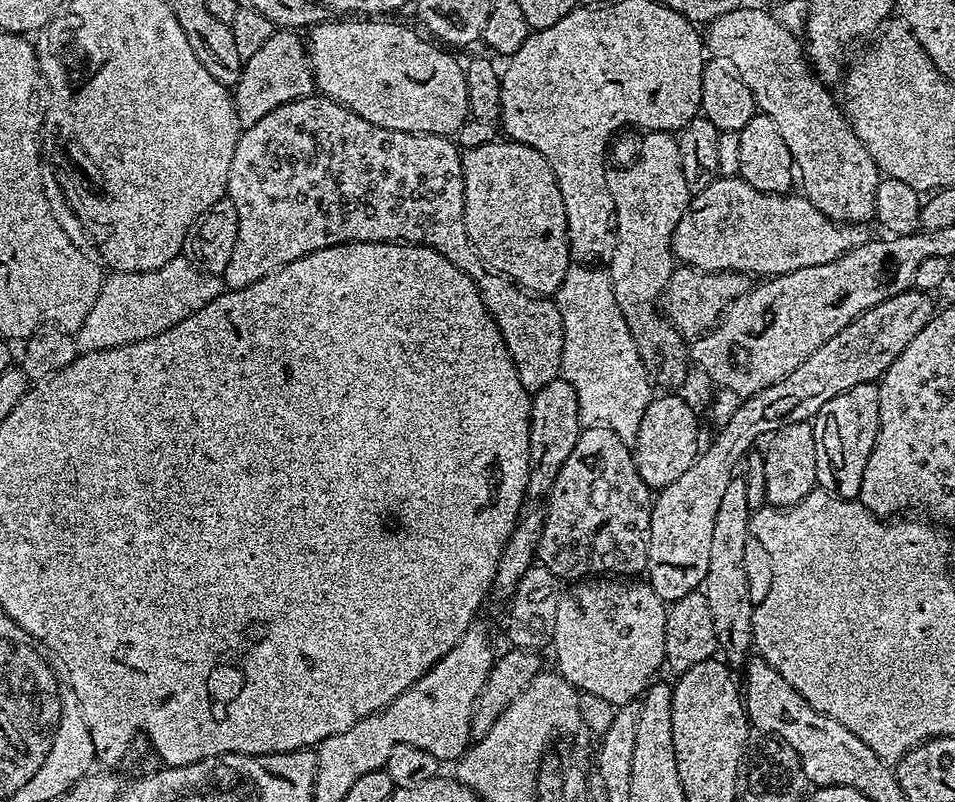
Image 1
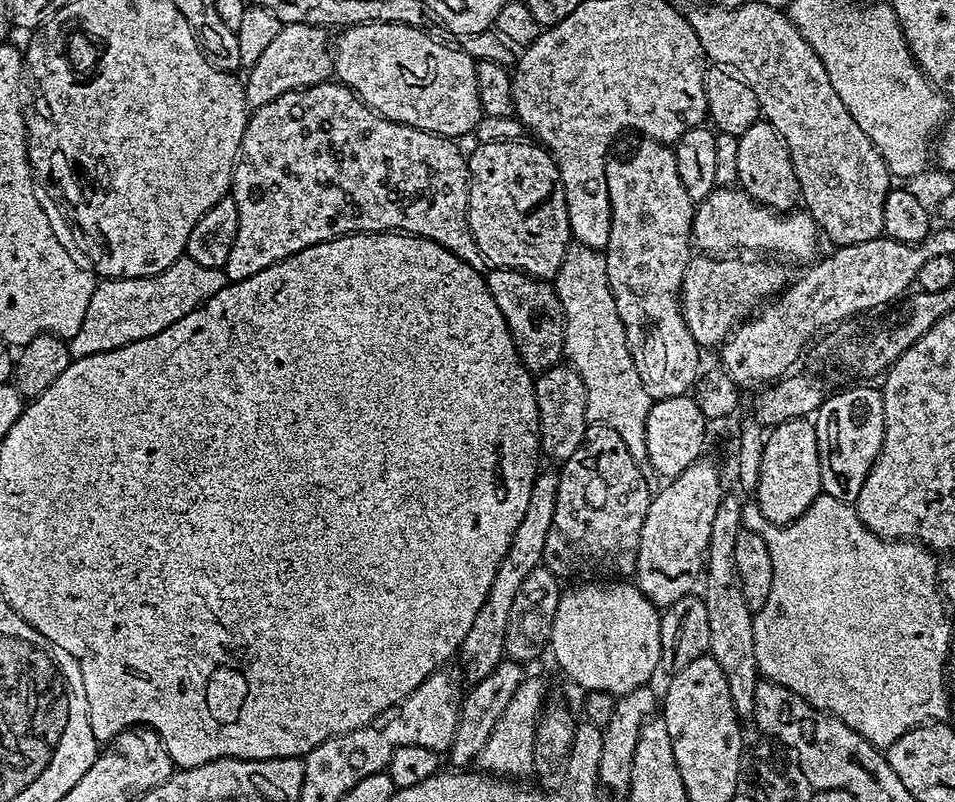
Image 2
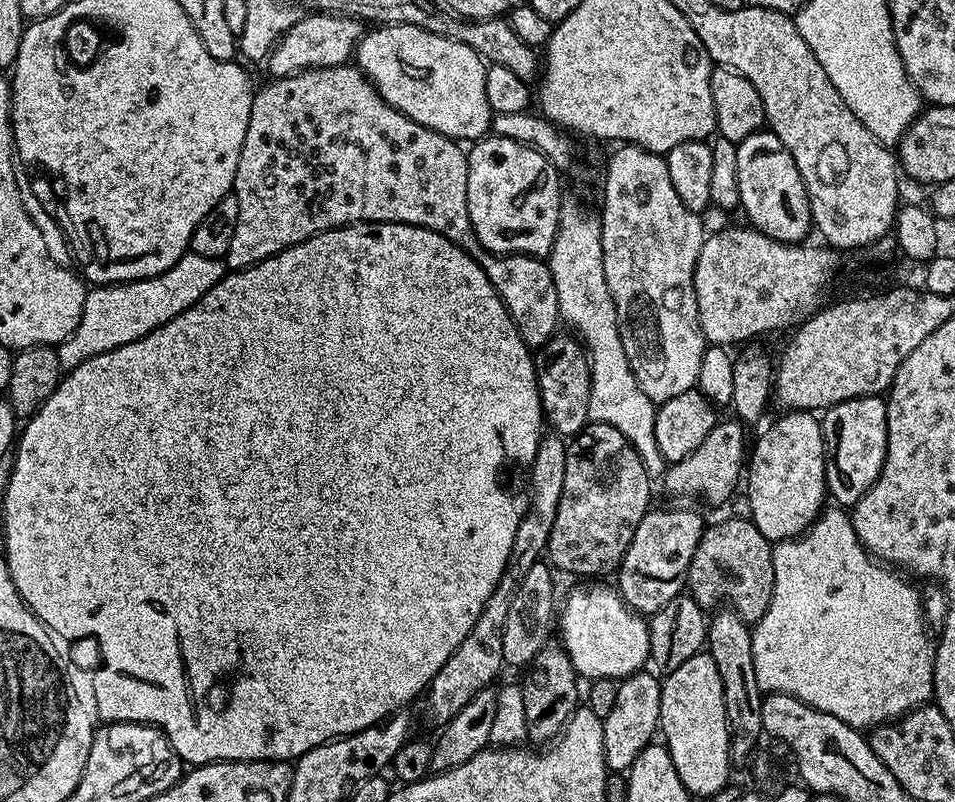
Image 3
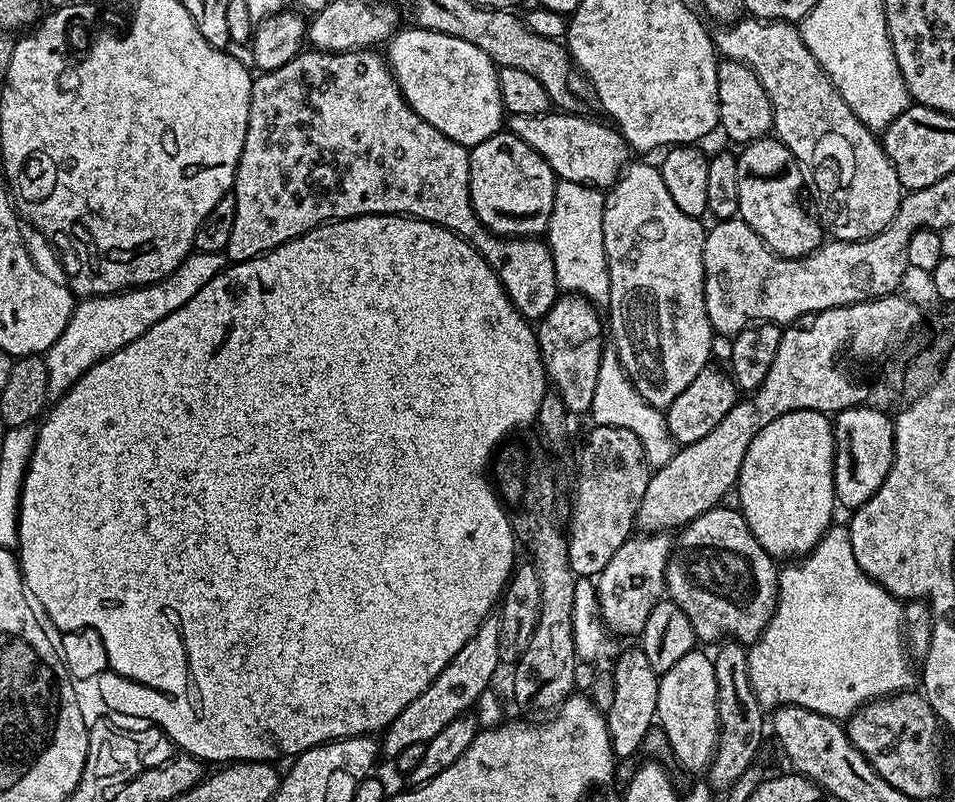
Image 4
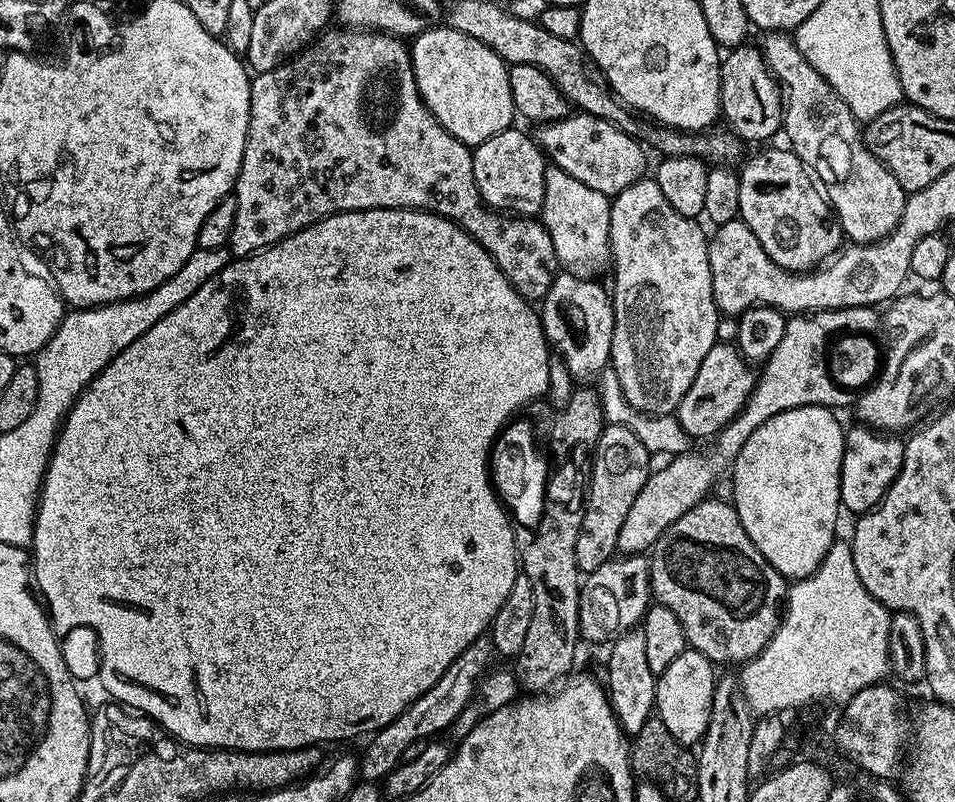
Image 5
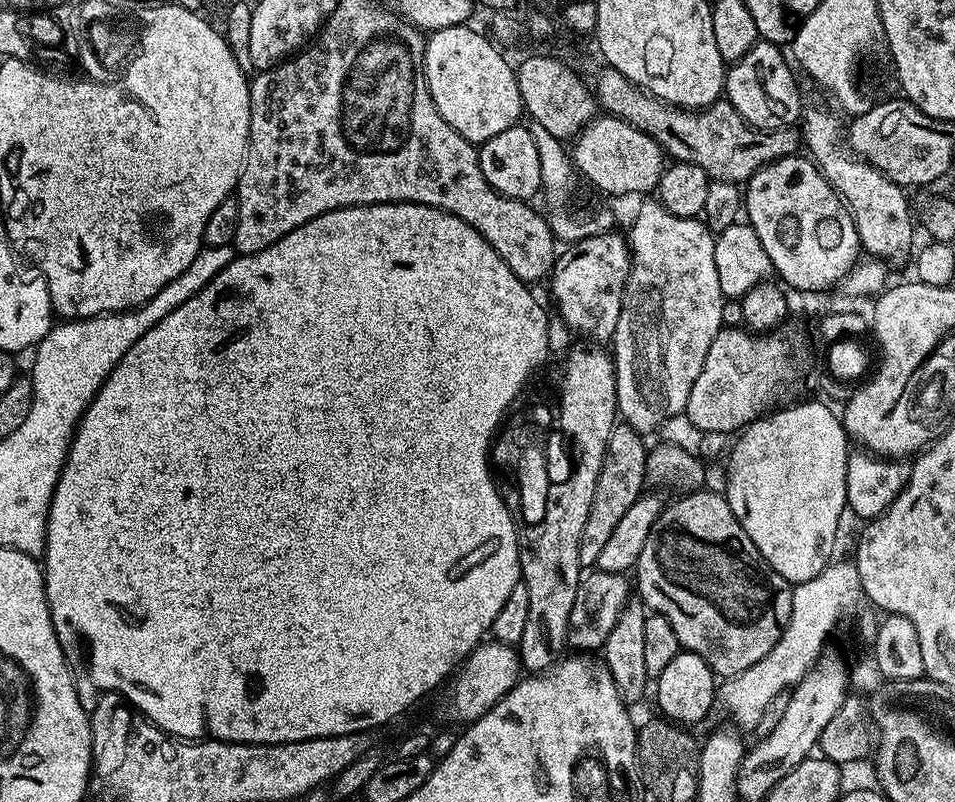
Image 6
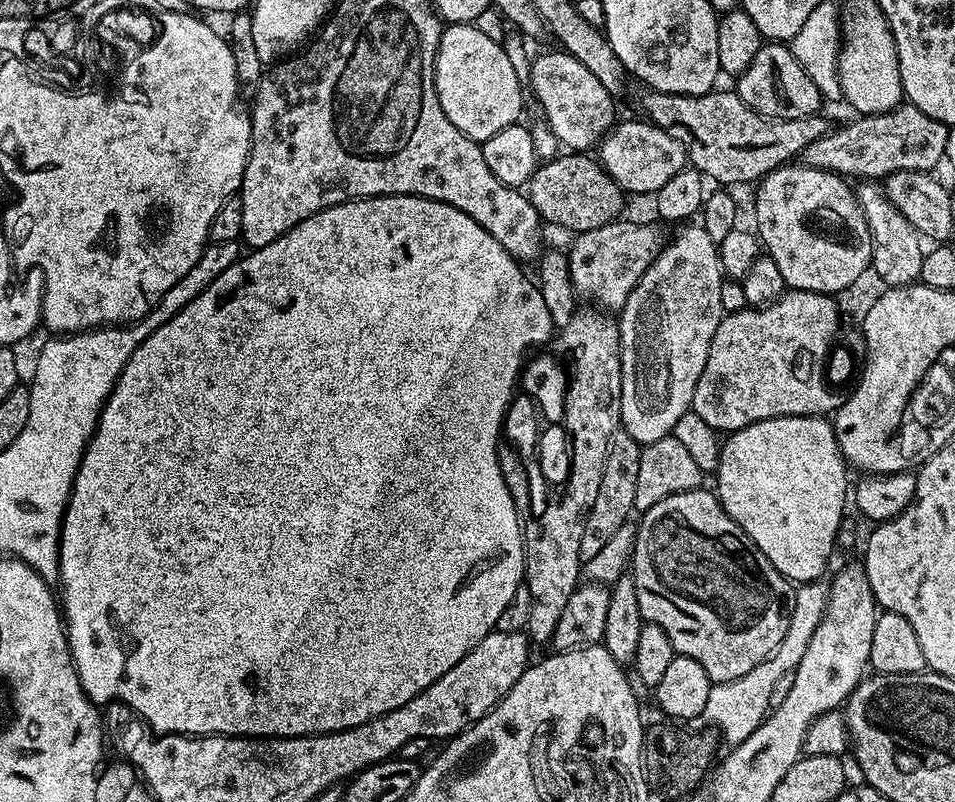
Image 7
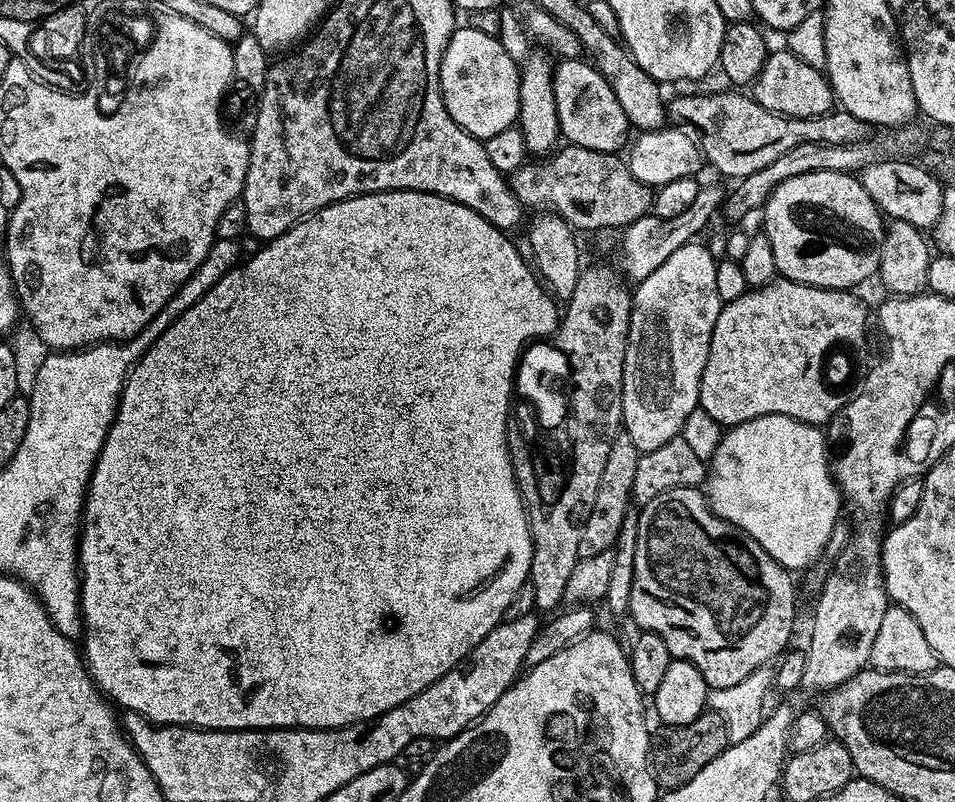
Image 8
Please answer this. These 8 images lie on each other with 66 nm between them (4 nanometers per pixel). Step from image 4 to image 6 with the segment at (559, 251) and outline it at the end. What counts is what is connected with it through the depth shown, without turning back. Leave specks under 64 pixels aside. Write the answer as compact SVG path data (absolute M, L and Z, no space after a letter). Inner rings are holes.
M529 119L526 127L534 140L534 146L537 147L539 169L541 171L541 193L545 196L547 204L553 209L552 216L549 217L549 224L552 227L553 235L559 241L566 240L568 244L576 243L584 237L593 236L594 233L609 231L612 227L612 216L606 210L600 210L594 214L590 212L580 212L571 210L567 205L570 202L572 192L570 190L576 174L571 155L567 147L552 134L547 133L543 125Z

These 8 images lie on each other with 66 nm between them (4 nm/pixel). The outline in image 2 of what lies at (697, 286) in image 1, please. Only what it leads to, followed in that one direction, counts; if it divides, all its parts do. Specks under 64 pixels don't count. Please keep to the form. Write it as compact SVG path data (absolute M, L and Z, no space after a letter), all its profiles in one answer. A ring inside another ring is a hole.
M707 254L693 255L682 278L680 309L694 342L704 350L719 349L739 324L753 315L765 301L779 296L788 287L790 275L788 276L787 270L783 267L787 268L776 258L749 258L744 254L725 254L718 257Z

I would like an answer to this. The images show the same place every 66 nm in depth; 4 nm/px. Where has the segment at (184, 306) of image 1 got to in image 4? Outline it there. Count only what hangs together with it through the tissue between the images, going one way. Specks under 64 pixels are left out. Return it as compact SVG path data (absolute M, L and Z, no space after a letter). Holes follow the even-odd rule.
M193 251L171 274L153 284L141 288L129 288L126 292L115 292L109 296L90 296L81 299L73 307L70 322L66 322L66 330L58 334L58 342L50 346L43 353L46 362L46 376L48 378L49 397L59 398L86 374L98 362L102 362L110 354L122 350L122 346L130 346L134 338L142 338L150 326L158 326L162 318L174 314L210 278L214 278L226 267L224 252L198 252Z

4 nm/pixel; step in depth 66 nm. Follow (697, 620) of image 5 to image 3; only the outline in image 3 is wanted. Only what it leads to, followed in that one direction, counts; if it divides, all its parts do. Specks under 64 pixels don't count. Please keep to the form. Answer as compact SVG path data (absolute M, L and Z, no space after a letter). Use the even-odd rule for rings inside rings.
M726 518L722 521L721 524L716 524L713 526L705 527L704 535L701 536L698 546L694 550L694 558L690 562L688 567L688 575L686 577L686 588L690 595L700 604L701 608L705 610L715 609L717 606L715 604L720 604L723 600L729 600L731 611L736 612L742 617L745 622L752 626L755 625L756 621L762 618L762 614L766 614L766 610L770 606L770 598L772 597L772 591L774 590L774 566L772 565L772 550L773 545L762 535L758 530L758 526L754 526L751 522L751 519L739 520L733 518Z

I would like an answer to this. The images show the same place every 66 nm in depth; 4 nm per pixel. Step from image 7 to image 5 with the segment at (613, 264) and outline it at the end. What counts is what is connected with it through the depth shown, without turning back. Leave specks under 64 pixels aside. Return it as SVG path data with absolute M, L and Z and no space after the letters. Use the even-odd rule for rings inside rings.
M561 271L538 304L542 330L546 334L551 351L559 360L566 362L566 370L576 382L588 382L591 376L597 377L609 367L612 359L616 310L609 289L605 285L604 289L599 282L596 278L584 279Z

